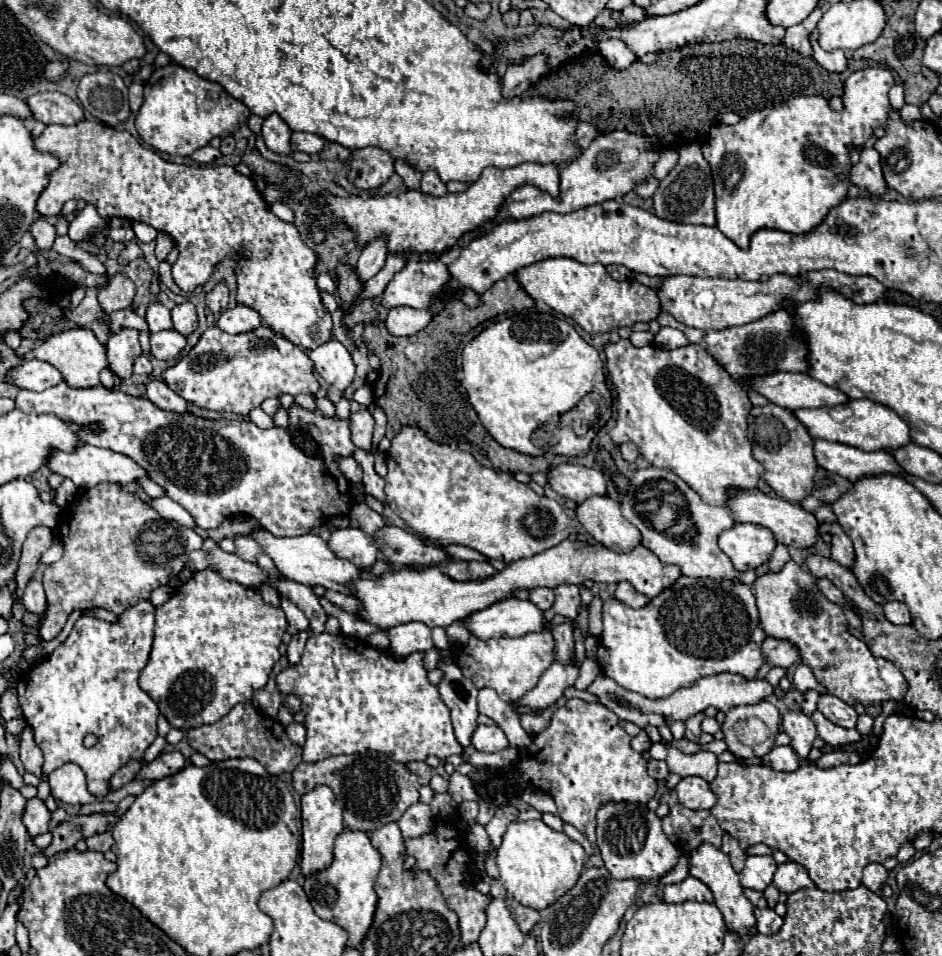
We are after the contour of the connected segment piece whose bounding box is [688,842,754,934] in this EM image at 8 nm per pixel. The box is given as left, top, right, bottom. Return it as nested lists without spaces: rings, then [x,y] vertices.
[[[702,842],[694,852],[688,854],[688,868],[690,868],[690,874],[698,880],[702,880],[714,894],[714,904],[720,908],[722,916],[724,916],[724,922],[728,926],[728,930],[734,930],[738,934],[744,934],[748,932],[752,926],[754,926],[754,914],[752,914],[752,904],[748,902],[748,898],[744,896],[744,890],[742,890],[742,884],[740,884],[740,878],[738,874],[734,872],[728,856],[712,846],[710,842]]]

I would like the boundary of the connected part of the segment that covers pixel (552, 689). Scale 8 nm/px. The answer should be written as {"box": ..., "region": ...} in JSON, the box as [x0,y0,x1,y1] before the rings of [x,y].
{"box":[516,658,580,712],"region":[[[572,658],[570,664],[562,664],[556,660],[542,674],[540,684],[520,698],[520,706],[516,708],[516,712],[534,712],[556,704],[562,698],[562,692],[568,686],[574,686],[578,674],[580,674],[580,668],[576,664],[576,658]]]}

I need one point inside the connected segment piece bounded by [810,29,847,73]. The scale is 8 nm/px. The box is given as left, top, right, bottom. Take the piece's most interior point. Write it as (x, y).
(835, 61)

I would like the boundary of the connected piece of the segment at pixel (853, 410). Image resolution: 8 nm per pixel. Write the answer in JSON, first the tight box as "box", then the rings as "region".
{"box":[792,398,910,452],"region":[[[866,398],[848,400],[848,404],[844,404],[840,408],[846,408],[846,406],[848,406],[848,416],[844,420],[834,418],[834,408],[800,408],[800,410],[794,410],[792,414],[806,426],[806,430],[812,438],[848,444],[848,446],[854,446],[854,448],[860,448],[866,452],[896,450],[902,444],[910,442],[908,424],[894,410],[890,410],[882,404],[874,404],[872,400],[866,400]]]}

